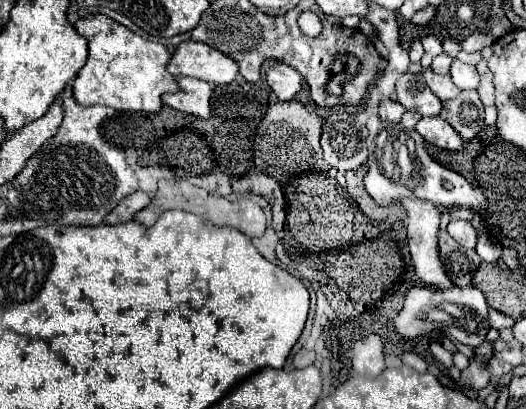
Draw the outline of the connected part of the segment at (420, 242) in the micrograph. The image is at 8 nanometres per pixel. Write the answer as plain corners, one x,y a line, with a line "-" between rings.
401,199
403,207
407,209
407,215
409,215
409,225
407,225
407,237
409,237
409,251
411,251
411,259
413,259
413,265
415,265
415,273
417,277
431,285
431,287
439,287
439,289
445,289
445,287
451,287
451,281
447,277
447,271
441,263
441,257
439,257
439,217
441,217
441,211
429,203
429,201
421,201
421,199

